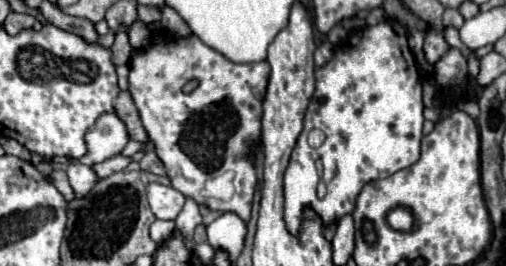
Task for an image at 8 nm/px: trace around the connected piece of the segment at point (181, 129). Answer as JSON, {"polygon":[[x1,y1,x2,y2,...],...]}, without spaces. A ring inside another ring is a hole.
{"polygon":[[164,32,162,34,156,34,152,38,152,46,142,50,142,52,132,52,132,58,130,58,130,94,134,98,134,104,140,112,140,118,142,118,142,124,148,132,148,136,152,138,154,146,156,146,156,154,158,158,164,162,166,166,166,172,168,172,168,178,172,182,172,186,182,192,186,198,192,198,198,206,206,206,210,210,218,210,218,212,234,212,238,214,246,224,250,222,250,210,252,210,252,196,254,196,254,190,256,190,256,182,258,182,258,170,254,168,254,164,248,160,248,152,250,152,250,142,260,138,260,120,262,120,262,98,266,94,266,82,268,82,268,76,270,76,270,66,266,60,262,62,252,62,252,64,236,64,232,60,228,60,226,56,222,56,220,52,216,52,214,48,206,46,198,36,188,36,188,38,182,38,182,40,174,40,174,38,166,38,164,40],[190,80,196,80,198,86,190,92,190,94,184,94,182,88,186,82]]}

